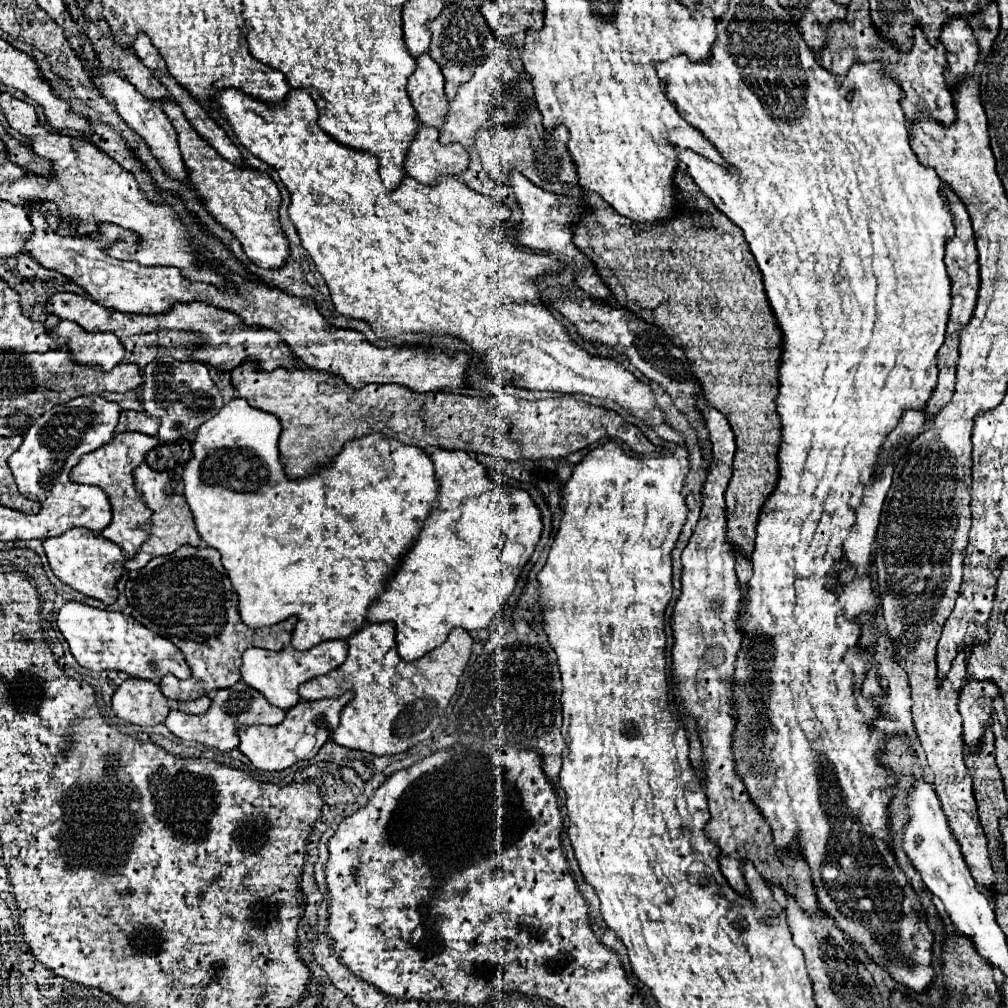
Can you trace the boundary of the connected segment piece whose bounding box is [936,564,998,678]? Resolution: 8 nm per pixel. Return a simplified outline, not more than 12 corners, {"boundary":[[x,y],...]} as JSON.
{"boundary":[[968,568],[938,642],[938,676],[986,642],[996,568]]}

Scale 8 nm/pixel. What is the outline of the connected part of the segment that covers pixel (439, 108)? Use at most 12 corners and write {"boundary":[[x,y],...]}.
{"boundary":[[428,56],[416,58],[408,96],[420,122],[442,128],[444,76]]}

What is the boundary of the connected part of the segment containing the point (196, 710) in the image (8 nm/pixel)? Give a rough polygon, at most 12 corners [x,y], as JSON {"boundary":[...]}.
{"boundary":[[200,696],[184,702],[184,712],[204,714],[210,708],[210,698]]}

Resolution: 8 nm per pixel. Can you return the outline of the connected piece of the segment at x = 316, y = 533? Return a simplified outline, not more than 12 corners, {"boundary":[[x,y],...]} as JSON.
{"boundary":[[232,398],[182,472],[250,628],[366,624],[436,508],[424,450],[371,433],[288,480]]}

